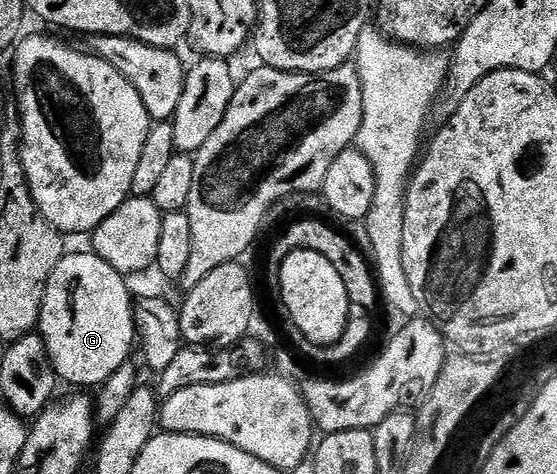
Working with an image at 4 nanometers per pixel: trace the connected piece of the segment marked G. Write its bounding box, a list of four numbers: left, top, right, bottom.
[39,250,137,389]

